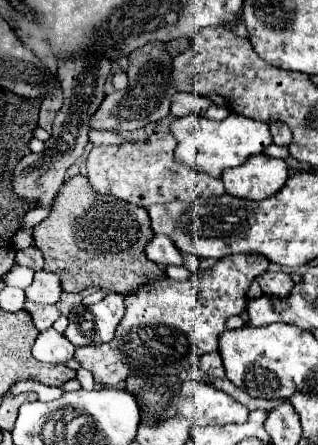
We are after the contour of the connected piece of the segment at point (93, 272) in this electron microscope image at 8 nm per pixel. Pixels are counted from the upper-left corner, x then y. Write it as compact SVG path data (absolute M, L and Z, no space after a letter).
M74 176L62 184L46 220L34 228L34 244L44 254L44 270L60 276L64 292L82 292L88 286L120 294L136 292L148 282L166 278L146 258L146 244L152 240L148 212L114 196L96 194L86 176Z

